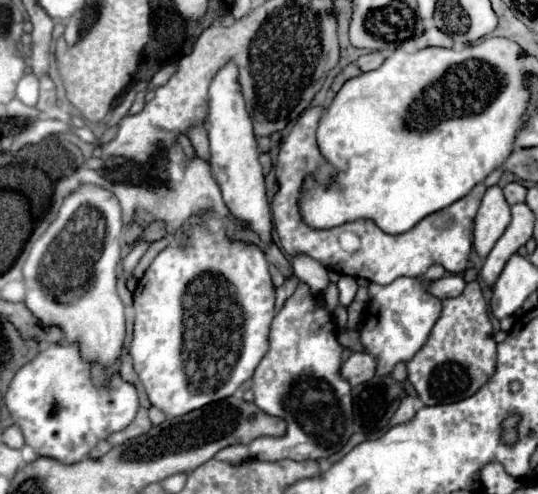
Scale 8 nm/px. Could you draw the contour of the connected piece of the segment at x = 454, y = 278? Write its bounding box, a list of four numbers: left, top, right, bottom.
[430,275,466,299]

